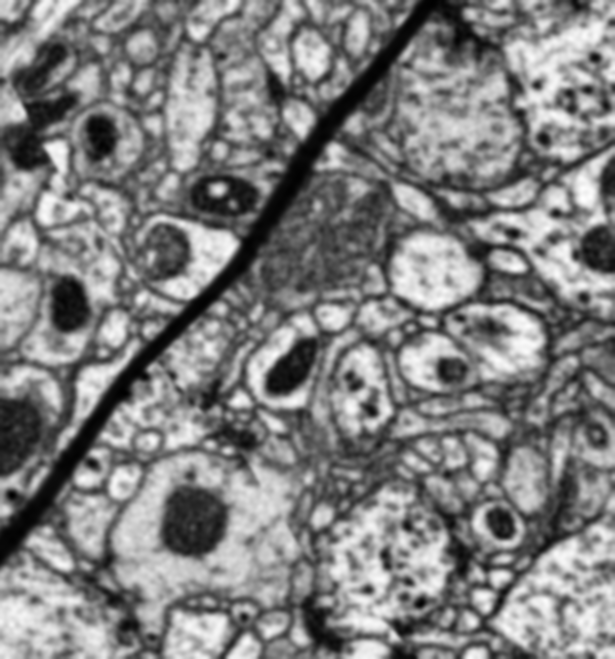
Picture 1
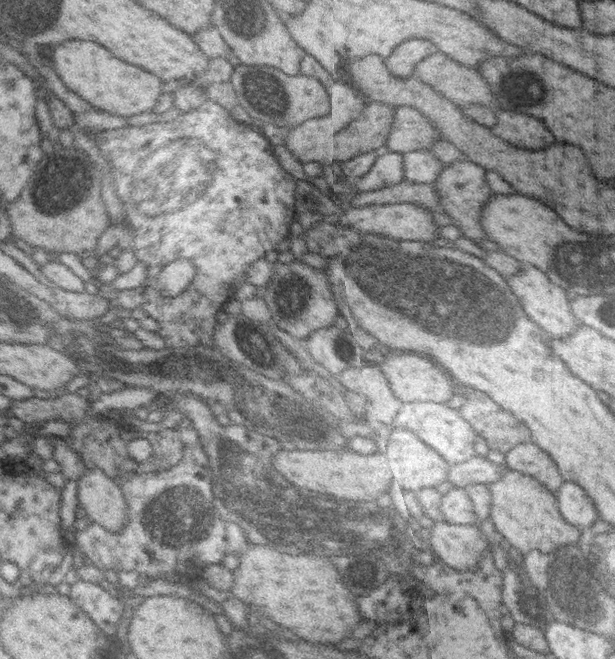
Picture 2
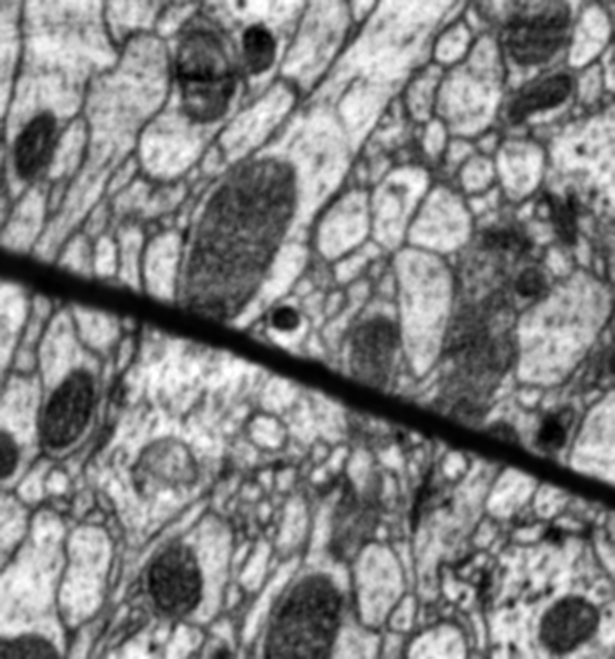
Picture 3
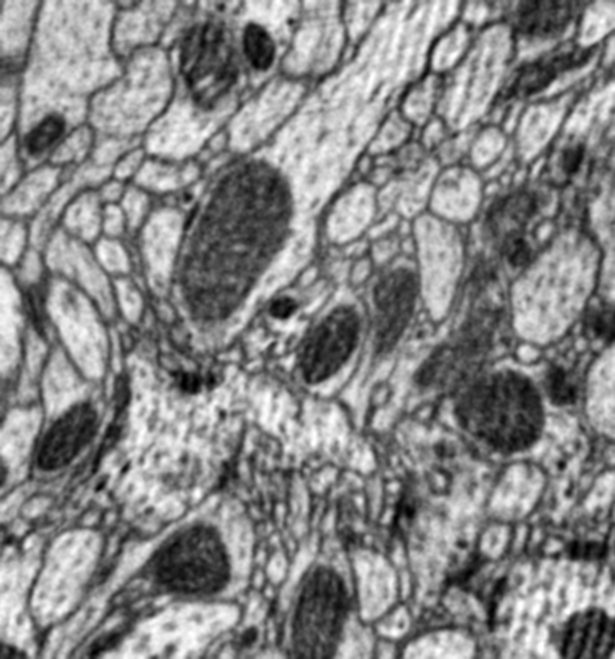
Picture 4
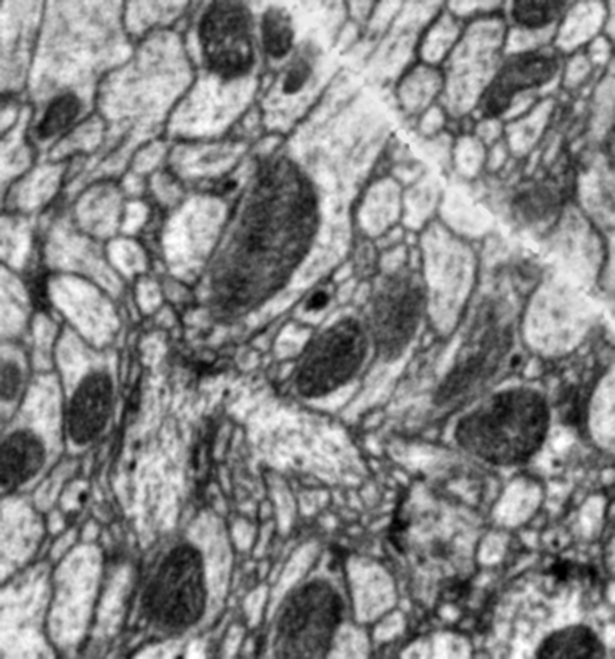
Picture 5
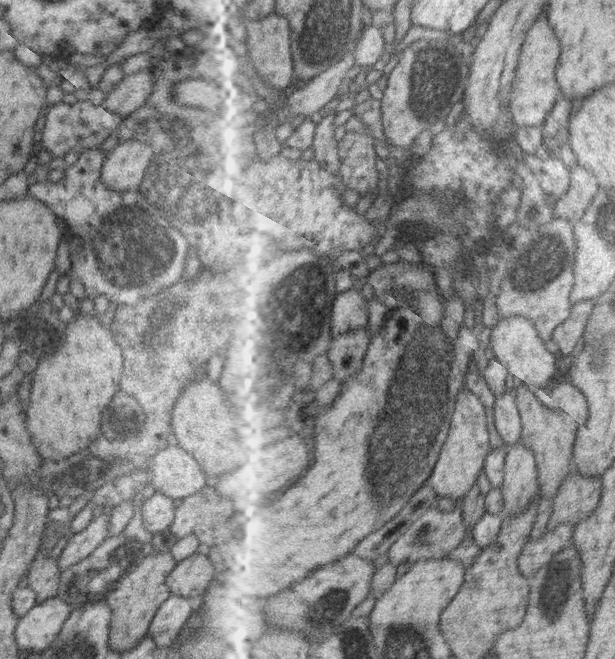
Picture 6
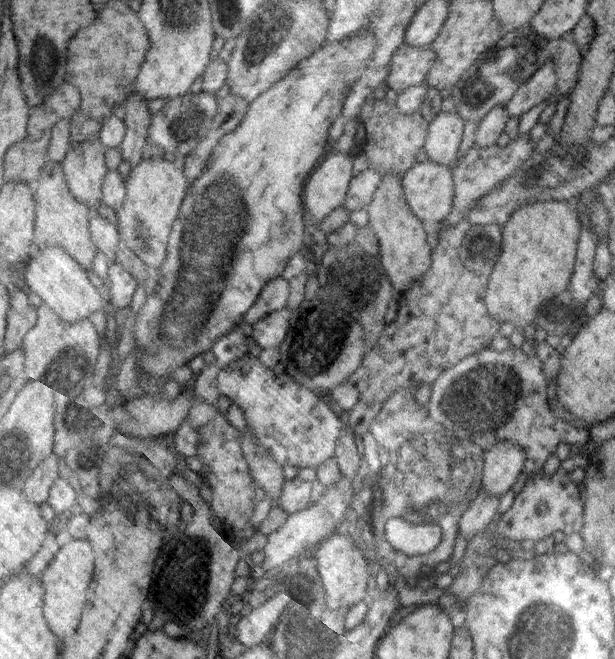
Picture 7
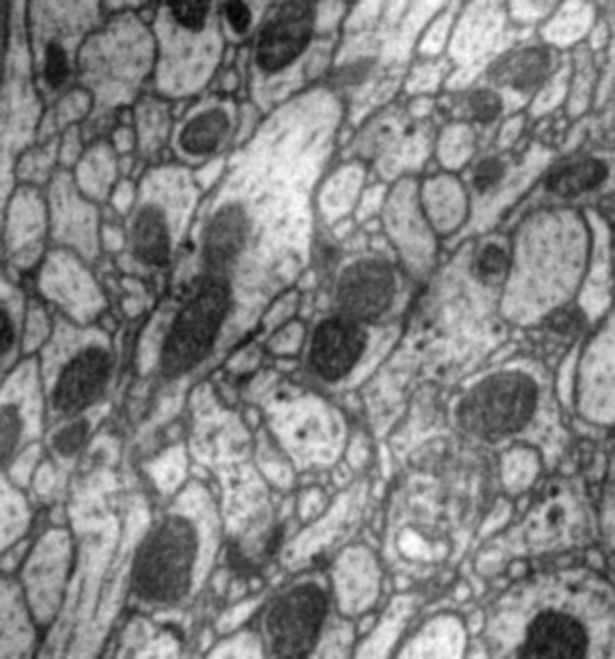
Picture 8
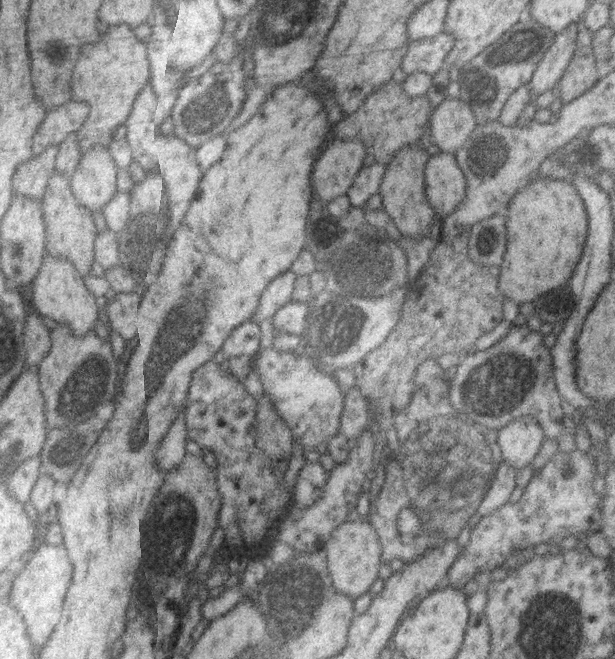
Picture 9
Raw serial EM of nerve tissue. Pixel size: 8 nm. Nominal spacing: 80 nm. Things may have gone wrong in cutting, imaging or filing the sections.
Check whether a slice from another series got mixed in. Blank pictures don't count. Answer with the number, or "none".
1

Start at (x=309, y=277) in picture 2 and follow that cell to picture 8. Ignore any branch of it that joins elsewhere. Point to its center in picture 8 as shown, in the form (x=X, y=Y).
(x=287, y=342)

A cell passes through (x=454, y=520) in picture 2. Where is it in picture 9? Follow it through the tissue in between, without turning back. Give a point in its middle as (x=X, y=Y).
(x=454, y=121)

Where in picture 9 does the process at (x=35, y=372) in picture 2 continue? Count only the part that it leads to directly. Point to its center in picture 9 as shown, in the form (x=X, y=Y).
(x=353, y=553)

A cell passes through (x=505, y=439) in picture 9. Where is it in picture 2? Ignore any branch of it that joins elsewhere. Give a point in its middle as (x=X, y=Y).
(x=103, y=502)

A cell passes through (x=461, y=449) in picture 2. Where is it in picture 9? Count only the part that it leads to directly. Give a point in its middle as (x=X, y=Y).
(x=367, y=183)

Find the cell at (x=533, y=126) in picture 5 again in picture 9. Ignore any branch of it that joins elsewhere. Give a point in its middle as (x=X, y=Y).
(x=550, y=71)

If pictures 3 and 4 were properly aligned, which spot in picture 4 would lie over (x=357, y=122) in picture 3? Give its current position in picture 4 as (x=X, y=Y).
(x=357, y=133)

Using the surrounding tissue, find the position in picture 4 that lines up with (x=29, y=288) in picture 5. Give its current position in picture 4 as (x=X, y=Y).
(x=18, y=286)

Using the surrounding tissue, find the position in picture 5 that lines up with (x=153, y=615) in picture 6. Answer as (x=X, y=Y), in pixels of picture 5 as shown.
(x=454, y=43)

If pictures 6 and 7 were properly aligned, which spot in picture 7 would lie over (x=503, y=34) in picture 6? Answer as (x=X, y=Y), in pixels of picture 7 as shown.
(x=108, y=629)

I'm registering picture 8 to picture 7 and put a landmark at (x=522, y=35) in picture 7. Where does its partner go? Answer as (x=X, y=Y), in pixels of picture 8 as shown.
(x=537, y=46)

